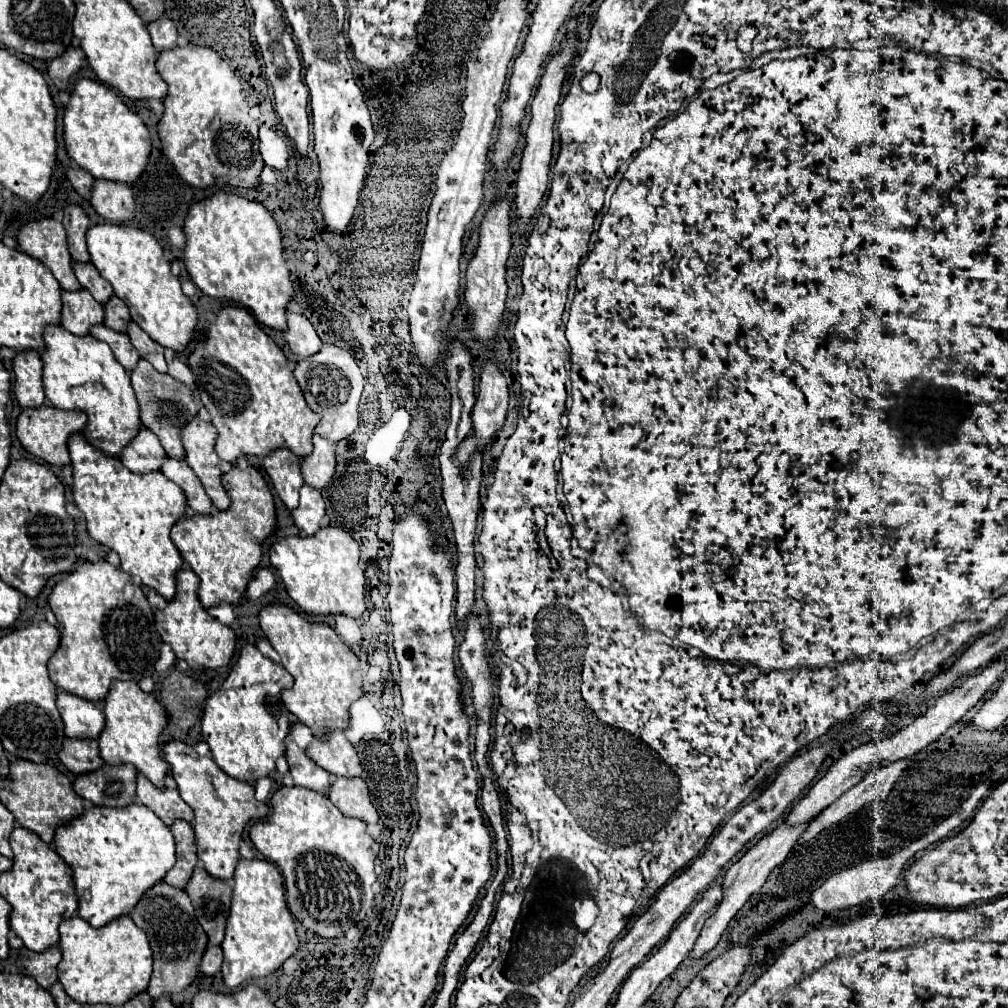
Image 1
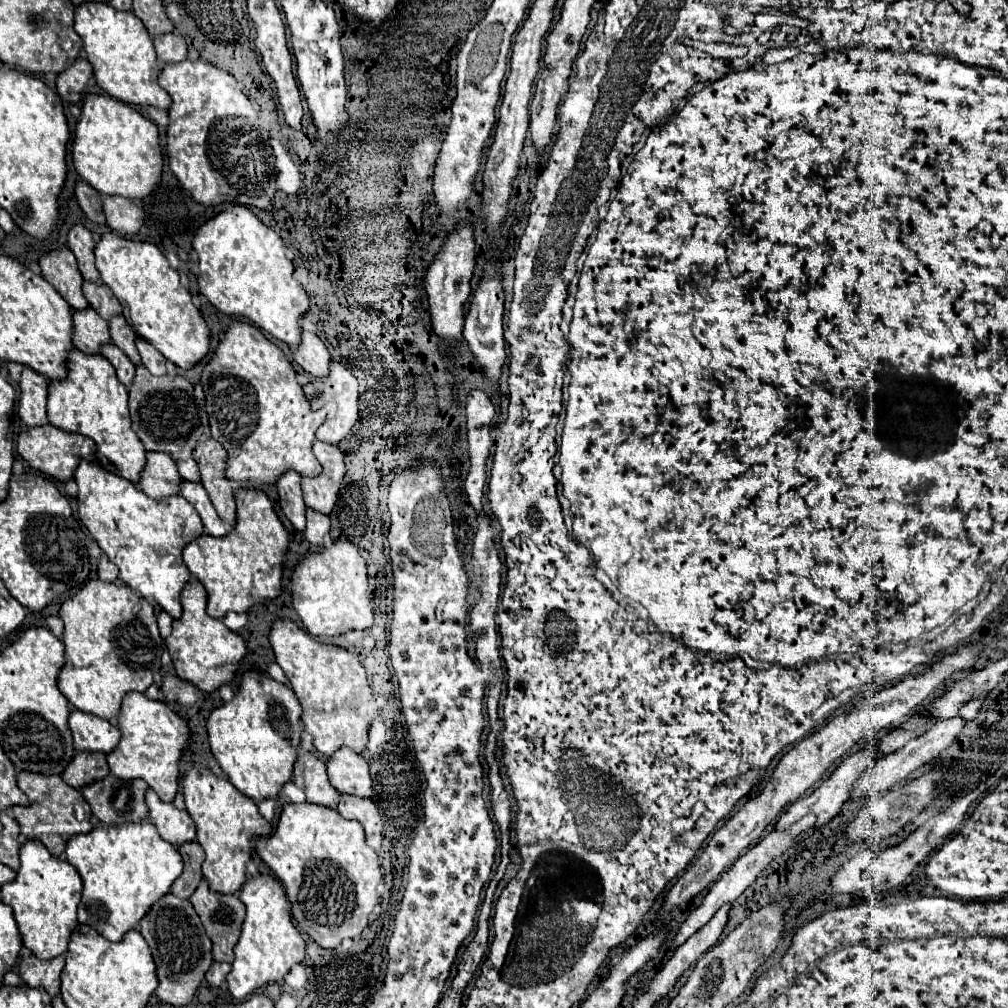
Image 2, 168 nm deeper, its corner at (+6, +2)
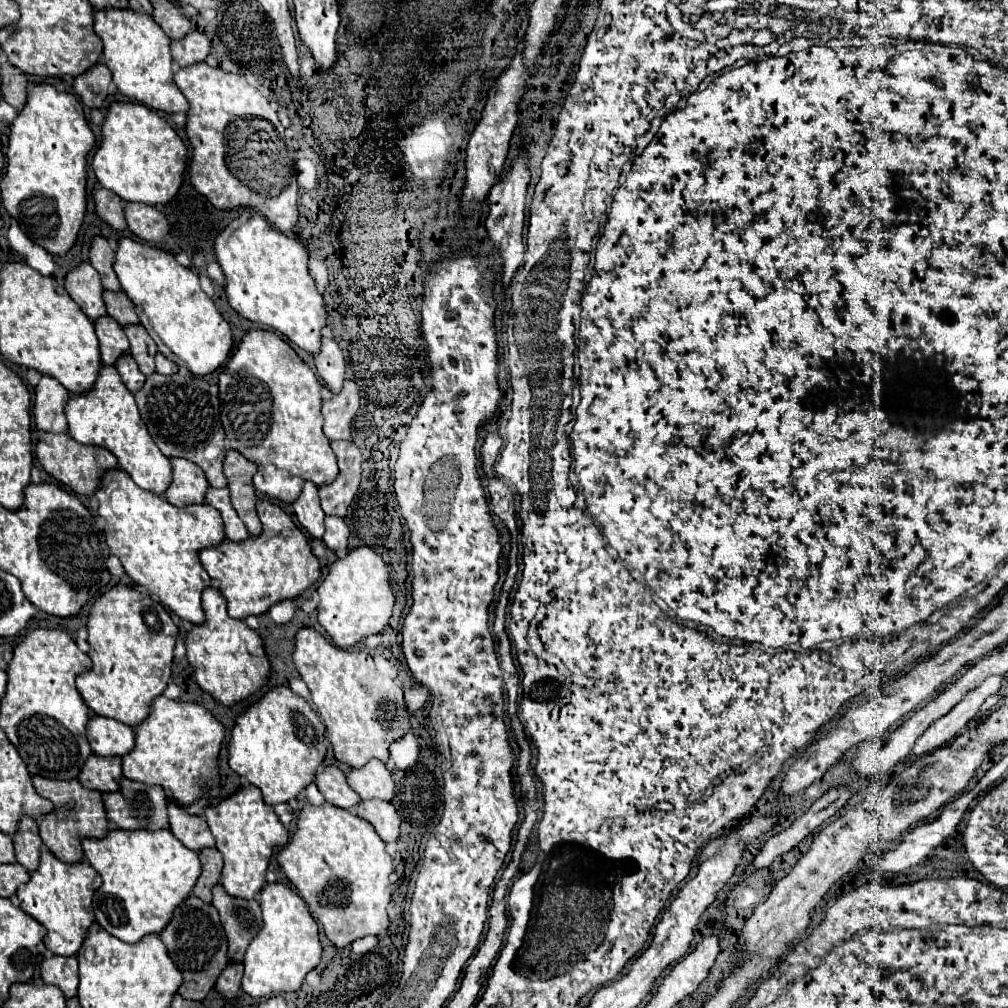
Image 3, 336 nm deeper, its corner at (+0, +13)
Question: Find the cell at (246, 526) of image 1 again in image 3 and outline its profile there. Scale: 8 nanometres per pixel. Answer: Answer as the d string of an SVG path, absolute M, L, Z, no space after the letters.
M267 498L257 500L257 516L263 524L263 530L259 536L249 536L243 542L233 542L233 540L223 540L217 546L203 548L199 550L199 558L207 574L211 576L213 582L217 582L217 590L227 598L227 612L231 618L243 620L249 614L263 614L267 608L279 600L285 598L295 598L303 590L307 590L317 578L319 578L319 560L313 556L303 532L293 524L291 516L283 512L277 504L269 502Z

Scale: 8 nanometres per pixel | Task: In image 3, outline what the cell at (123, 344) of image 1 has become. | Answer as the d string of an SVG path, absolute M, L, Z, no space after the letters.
M129 352L121 354L121 358L115 362L115 368L117 372L121 374L121 380L125 382L125 386L135 394L139 388L143 388L143 382L145 382L145 376L139 372L137 368L137 362L133 360L133 356Z

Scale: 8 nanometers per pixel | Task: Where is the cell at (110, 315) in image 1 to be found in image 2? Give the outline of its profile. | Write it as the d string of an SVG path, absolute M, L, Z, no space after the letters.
M123 315L113 317L109 321L109 331L111 331L111 343L117 345L133 361L133 365L139 365L141 363L141 357L139 357L137 347L135 347L137 333L129 327L129 323L125 321Z

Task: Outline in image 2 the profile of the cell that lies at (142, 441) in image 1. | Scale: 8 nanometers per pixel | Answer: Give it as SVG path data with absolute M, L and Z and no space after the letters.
M147 453L147 465L141 473L139 489L155 499L167 499L171 495L179 495L181 487L181 475L177 471L175 461L165 453Z

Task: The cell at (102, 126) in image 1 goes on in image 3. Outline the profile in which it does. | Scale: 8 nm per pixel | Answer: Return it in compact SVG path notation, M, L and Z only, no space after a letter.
M111 102L101 124L101 140L95 148L91 168L99 184L123 200L151 206L167 204L183 182L187 148L175 130L155 110L139 102Z

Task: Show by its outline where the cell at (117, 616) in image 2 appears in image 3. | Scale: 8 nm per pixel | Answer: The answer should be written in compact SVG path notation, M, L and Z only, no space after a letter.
M117 584L93 600L87 614L87 634L89 658L93 666L77 676L77 690L95 714L115 718L133 728L135 724L143 722L149 712L151 700L163 694L165 686L169 684L177 626L173 624L165 606L155 596L141 594L139 590L125 584Z

